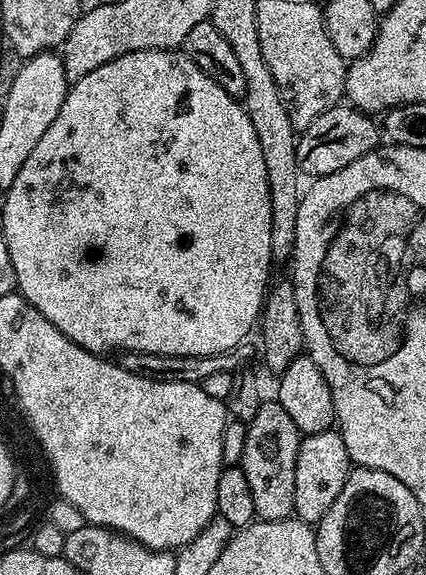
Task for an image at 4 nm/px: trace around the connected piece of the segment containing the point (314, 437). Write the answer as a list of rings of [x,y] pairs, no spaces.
[[[337,430],[302,436],[298,441],[296,454],[296,498],[294,516],[311,526],[321,525],[328,506],[336,502],[344,482],[352,470],[350,455],[344,446],[342,433]]]

